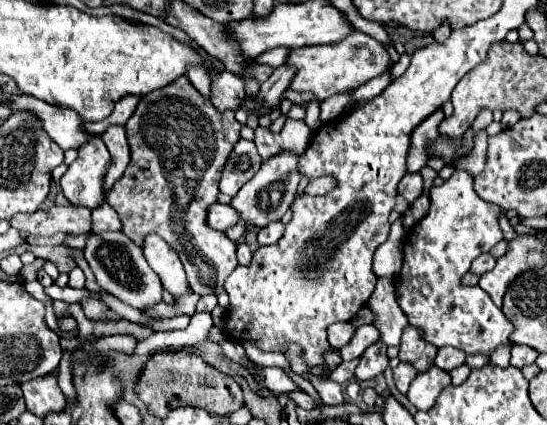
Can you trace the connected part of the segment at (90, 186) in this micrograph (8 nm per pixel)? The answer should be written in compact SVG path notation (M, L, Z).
M94 135L90 143L86 143L78 151L78 159L68 167L68 171L60 179L64 197L76 207L88 207L88 209L100 207L104 203L102 181L108 167L110 167L110 153L106 153L100 135Z

